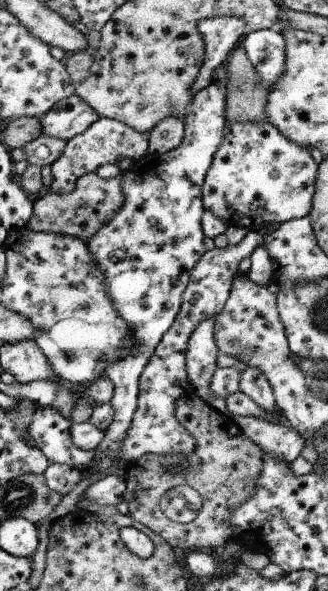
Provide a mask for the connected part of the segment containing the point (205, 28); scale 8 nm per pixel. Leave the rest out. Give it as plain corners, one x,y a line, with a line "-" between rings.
215,17
201,19
198,24
200,36
204,42
204,59
193,84
190,94
194,95
213,81
217,68
226,65
229,52
247,33
246,22
239,17

